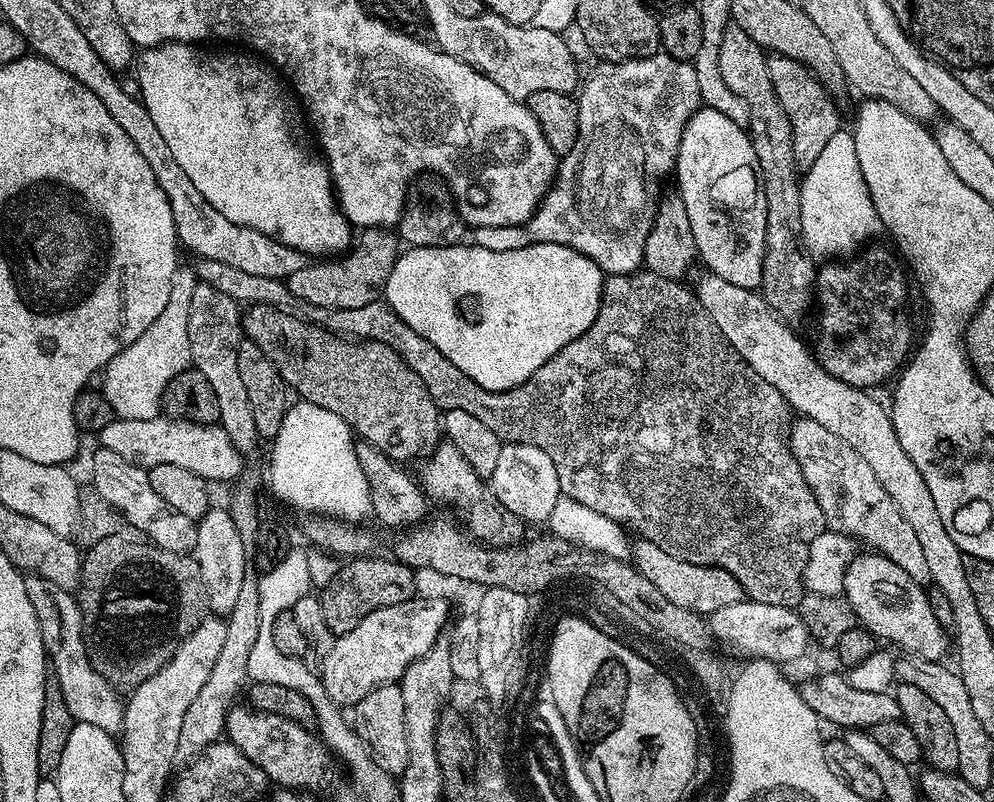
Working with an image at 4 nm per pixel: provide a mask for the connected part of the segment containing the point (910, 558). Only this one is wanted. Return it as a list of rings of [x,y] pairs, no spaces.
[[[797,419],[791,425],[786,439],[798,466],[802,470],[802,478],[806,478],[806,486],[822,506],[825,525],[833,532],[841,532],[855,538],[857,541],[865,540],[869,549],[875,550],[881,556],[888,556],[894,566],[902,566],[910,578],[921,586],[930,581],[930,570],[926,566],[926,558],[921,549],[918,537],[914,530],[906,526],[906,518],[898,514],[890,494],[882,490],[882,482],[874,478],[870,466],[846,446],[830,430],[818,426],[818,422]]]

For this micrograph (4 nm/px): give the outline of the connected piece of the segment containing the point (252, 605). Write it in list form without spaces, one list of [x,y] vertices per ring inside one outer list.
[[[249,570],[242,578],[242,590],[234,601],[234,610],[226,618],[226,639],[222,650],[214,661],[214,670],[210,670],[210,678],[202,685],[196,701],[186,710],[182,721],[182,734],[178,734],[177,761],[187,766],[196,757],[203,754],[211,744],[217,743],[225,735],[228,711],[237,703],[236,695],[249,683],[248,663],[250,650],[258,640],[260,615],[258,614],[258,576]]]

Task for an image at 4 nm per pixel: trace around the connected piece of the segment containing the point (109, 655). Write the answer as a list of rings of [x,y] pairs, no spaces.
[[[125,536],[102,538],[102,542],[91,545],[87,551],[83,553],[80,566],[78,599],[84,619],[84,641],[86,642],[88,657],[94,666],[94,670],[98,670],[98,674],[102,674],[102,678],[106,678],[106,682],[110,682],[113,688],[117,690],[137,688],[139,684],[146,682],[146,678],[158,674],[158,670],[162,670],[162,666],[166,666],[166,662],[170,662],[170,658],[178,650],[180,643],[196,629],[198,622],[202,622],[210,614],[208,599],[206,598],[206,586],[202,583],[200,563],[196,561],[195,555],[162,550],[151,542],[145,542],[143,539],[128,540]]]

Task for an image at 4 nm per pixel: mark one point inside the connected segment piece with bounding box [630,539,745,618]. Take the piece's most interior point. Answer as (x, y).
(705, 589)

